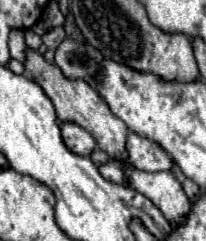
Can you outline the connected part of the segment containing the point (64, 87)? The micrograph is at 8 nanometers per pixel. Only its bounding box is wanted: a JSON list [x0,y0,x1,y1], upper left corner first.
[26,51,128,163]

